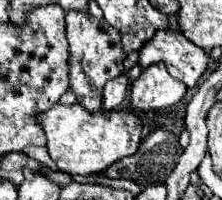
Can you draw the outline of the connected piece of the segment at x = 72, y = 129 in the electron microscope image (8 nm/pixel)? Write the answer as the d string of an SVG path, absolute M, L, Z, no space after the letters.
M78 103L54 105L50 111L38 115L38 123L46 131L50 157L58 163L60 171L66 171L70 175L100 173L114 161L134 155L142 141L142 119L136 111L128 109L90 113Z

